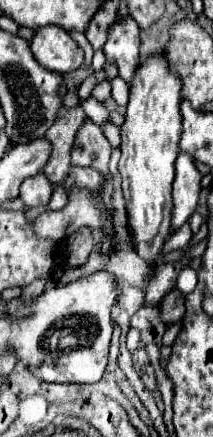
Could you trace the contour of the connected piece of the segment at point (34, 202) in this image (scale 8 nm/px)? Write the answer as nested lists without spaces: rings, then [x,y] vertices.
[[[38,172],[36,176],[24,180],[20,188],[20,198],[28,208],[46,208],[46,204],[52,198],[52,184],[44,176],[44,172]]]

